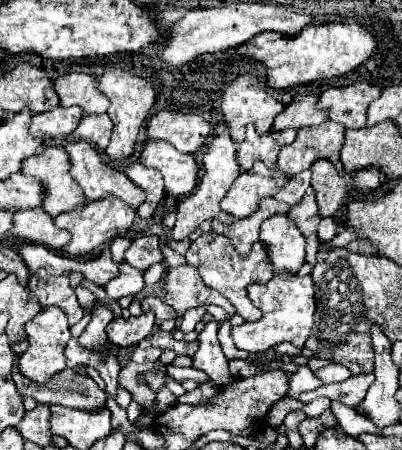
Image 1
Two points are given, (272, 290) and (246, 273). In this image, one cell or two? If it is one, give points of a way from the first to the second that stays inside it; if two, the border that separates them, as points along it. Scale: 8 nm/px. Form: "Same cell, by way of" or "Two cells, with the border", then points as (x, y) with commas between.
Two cells, with the border (262, 316), (263, 312), (258, 307), (255, 307), (255, 304), (251, 301), (250, 295), (247, 293), (247, 287), (254, 282), (266, 283), (274, 275)

